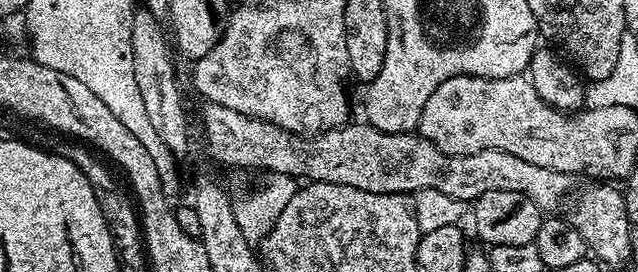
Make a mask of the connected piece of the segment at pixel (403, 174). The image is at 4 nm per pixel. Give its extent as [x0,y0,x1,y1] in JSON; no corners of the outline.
[200,101,575,213]

